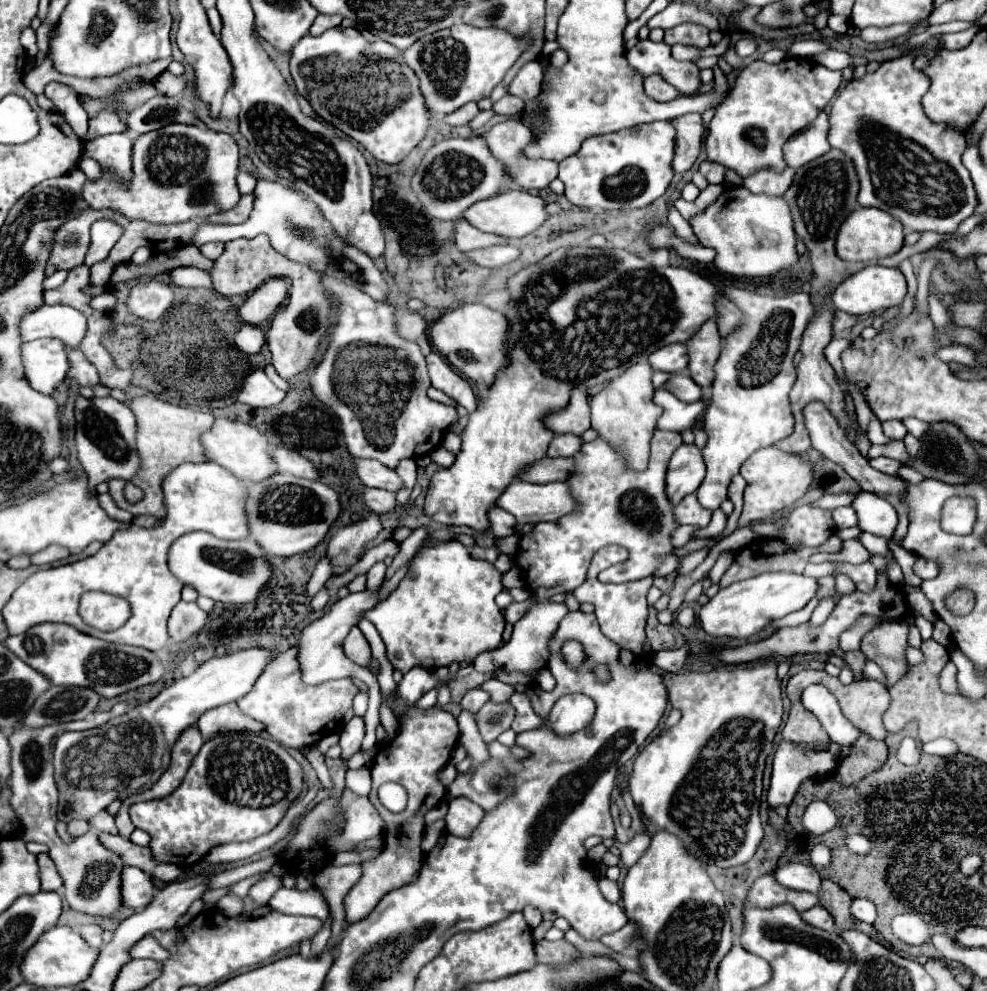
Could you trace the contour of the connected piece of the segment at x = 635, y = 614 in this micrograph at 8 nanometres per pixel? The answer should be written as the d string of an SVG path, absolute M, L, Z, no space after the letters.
M608 545L602 547L594 553L590 569L588 569L588 579L584 585L580 585L574 595L578 597L580 603L592 603L596 607L596 617L598 617L598 625L600 631L614 641L620 649L628 649L634 657L644 657L644 643L646 643L646 617L648 617L648 603L646 603L646 593L652 587L652 577L646 579L638 579L638 581L628 581L628 583L600 583L598 581L598 573L606 567L620 563L628 558L628 551L618 545Z

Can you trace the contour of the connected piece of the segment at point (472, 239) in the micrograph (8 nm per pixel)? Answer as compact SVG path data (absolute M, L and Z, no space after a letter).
M460 219L456 223L456 245L460 251L474 251L474 249L484 249L484 247L492 247L492 245L508 245L512 243L506 237L498 237L492 233L482 233L478 229L474 229L472 225L468 225L466 219Z

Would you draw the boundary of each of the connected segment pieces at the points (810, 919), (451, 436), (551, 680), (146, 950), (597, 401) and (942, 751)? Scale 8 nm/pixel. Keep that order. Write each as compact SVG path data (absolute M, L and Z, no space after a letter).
M816 905L816 907L808 909L808 911L804 911L802 919L808 925L814 925L816 929L824 929L824 931L832 931L834 929L834 919L822 905Z
M450 430L444 434L444 437L442 439L442 445L450 452L453 452L455 455L460 452L461 443L461 437Z
M542 668L539 670L538 678L537 678L538 686L544 691L551 691L554 689L556 685L555 678L551 674L548 668Z
M146 935L142 941L138 941L130 949L130 955L134 959L154 959L154 961L166 961L166 959L170 959L170 951L166 951L152 935Z
M640 361L628 367L620 377L610 381L598 395L592 397L592 427L598 429L598 435L616 445L616 449L626 457L628 467L646 469L650 455L650 439L656 429L656 419L660 417L660 409L652 403L654 387L652 373L648 361Z
M938 739L938 741L930 741L930 743L924 743L922 745L922 751L924 753L930 753L930 755L952 755L956 753L956 745L950 741L950 739Z

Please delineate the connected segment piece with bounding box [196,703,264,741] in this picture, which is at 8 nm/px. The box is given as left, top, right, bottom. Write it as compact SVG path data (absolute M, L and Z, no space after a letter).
M228 703L228 705L222 705L218 709L212 709L212 711L206 711L196 727L200 729L202 733L202 739L208 741L212 737L216 737L218 733L230 733L230 731L236 731L236 733L262 733L264 731L264 725L262 723L256 723L254 719L246 717L236 703Z

